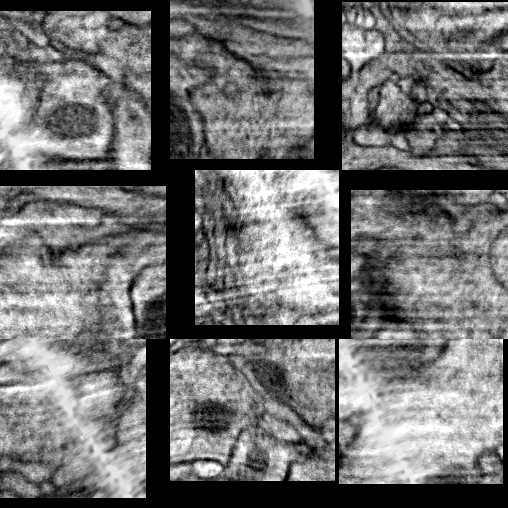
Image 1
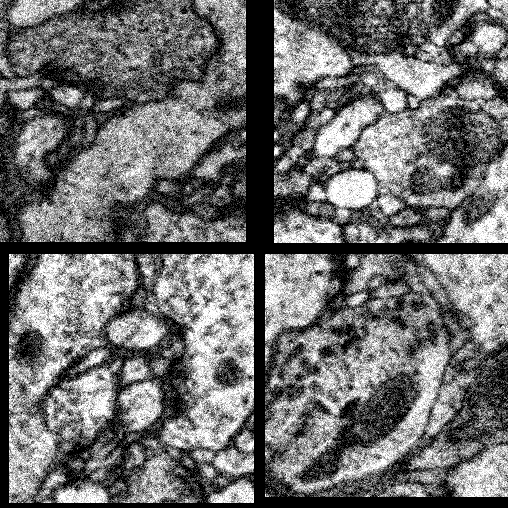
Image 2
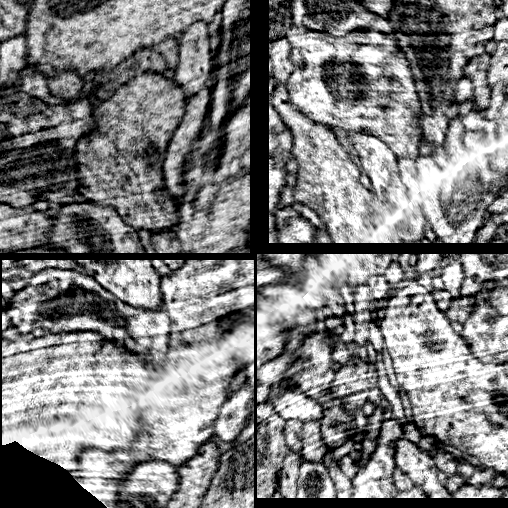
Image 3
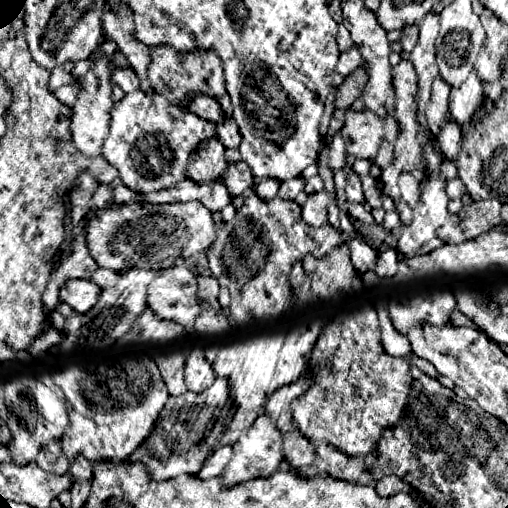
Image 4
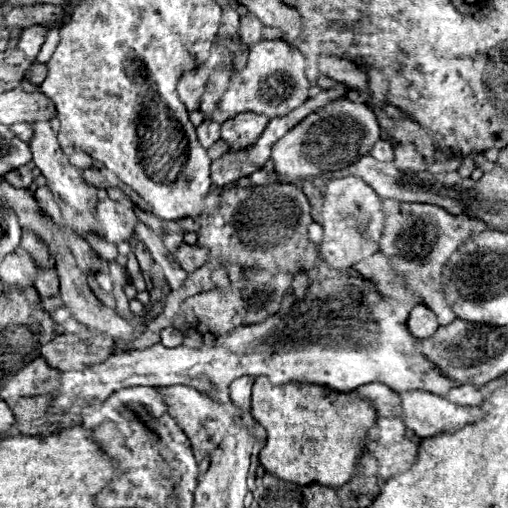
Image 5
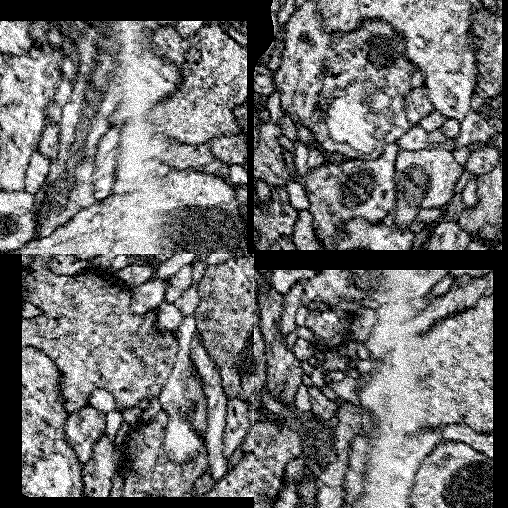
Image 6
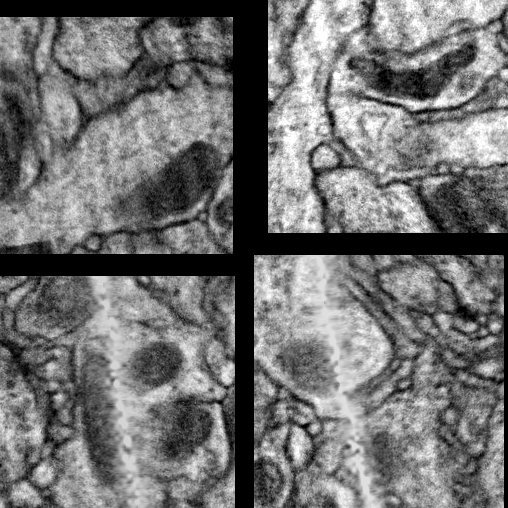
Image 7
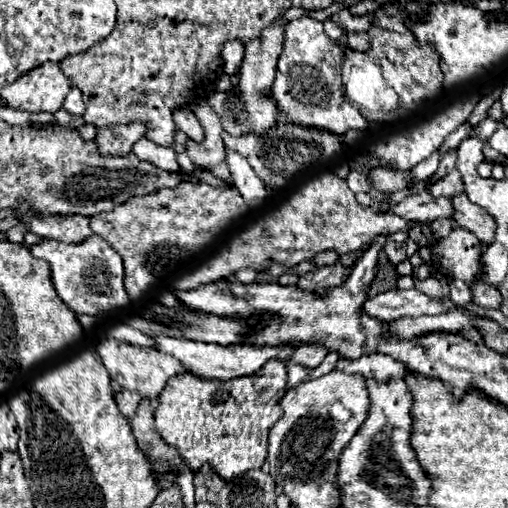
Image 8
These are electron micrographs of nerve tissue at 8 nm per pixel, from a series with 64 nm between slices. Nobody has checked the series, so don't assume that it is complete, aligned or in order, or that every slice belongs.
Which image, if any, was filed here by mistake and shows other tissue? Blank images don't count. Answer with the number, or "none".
2

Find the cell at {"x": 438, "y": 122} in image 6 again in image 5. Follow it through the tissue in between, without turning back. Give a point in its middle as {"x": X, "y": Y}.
{"x": 207, "y": 133}

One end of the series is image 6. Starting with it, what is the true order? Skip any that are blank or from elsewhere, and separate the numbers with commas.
6, 1, 8, 3, 7, 4, 5

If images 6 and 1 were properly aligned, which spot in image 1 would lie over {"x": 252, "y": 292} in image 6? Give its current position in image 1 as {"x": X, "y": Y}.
{"x": 177, "y": 396}

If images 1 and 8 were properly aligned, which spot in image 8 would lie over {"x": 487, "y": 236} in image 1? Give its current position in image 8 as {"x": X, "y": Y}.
{"x": 120, "y": 0}

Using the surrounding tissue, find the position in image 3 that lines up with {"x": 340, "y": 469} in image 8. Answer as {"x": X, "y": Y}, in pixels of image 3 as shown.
{"x": 78, "y": 274}

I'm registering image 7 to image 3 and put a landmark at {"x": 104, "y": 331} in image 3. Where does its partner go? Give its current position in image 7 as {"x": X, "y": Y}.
{"x": 396, "y": 62}

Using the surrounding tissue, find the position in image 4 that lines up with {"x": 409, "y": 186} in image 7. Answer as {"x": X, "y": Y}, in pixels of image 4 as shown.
{"x": 410, "y": 372}

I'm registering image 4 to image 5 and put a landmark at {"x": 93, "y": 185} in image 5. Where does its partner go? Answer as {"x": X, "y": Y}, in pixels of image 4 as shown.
{"x": 354, "y": 98}

